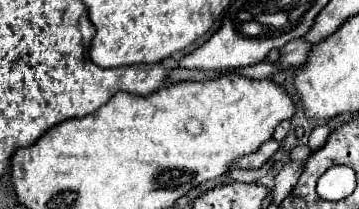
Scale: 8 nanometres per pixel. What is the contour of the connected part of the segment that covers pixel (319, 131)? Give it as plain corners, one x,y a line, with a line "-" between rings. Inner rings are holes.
317,125
311,131
311,135
309,135
309,147
311,147
311,151
323,147
325,141
327,141
327,137
329,137
329,133
331,133
331,129
327,125

